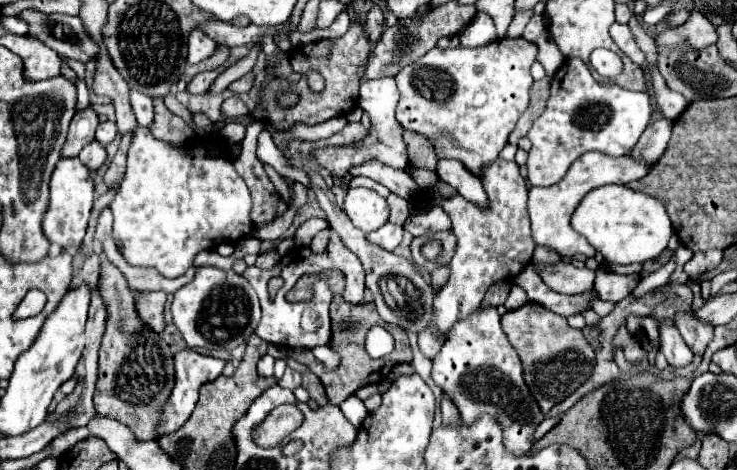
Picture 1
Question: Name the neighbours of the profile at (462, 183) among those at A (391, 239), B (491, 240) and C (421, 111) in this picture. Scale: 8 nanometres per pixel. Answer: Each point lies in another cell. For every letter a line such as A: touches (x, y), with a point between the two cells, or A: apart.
A: apart
B: touches (477, 204)
C: touches (463, 165)

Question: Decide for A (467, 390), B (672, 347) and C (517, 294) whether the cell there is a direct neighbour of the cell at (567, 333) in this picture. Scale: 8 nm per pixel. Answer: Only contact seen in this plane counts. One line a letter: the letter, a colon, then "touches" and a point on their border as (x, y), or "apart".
A: touches (521, 367)
B: apart
C: touches (518, 307)

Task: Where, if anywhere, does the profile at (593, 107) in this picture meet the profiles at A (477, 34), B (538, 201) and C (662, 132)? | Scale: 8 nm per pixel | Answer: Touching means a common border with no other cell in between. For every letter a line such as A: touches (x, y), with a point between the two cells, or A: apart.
A: apart
B: touches (574, 161)
C: touches (640, 136)

